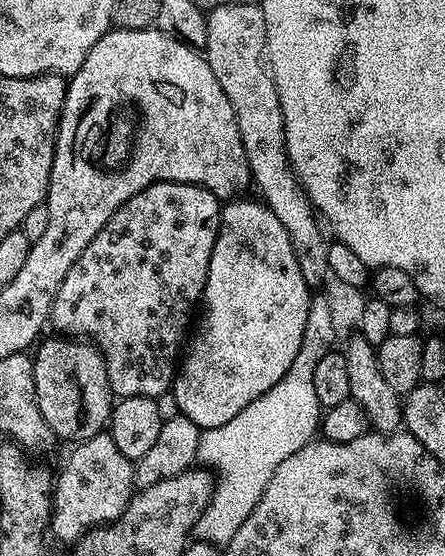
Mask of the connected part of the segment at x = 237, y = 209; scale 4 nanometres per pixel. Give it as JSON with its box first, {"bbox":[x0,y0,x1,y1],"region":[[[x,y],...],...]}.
{"bbox":[172,198,312,430],"region":[[[235,198],[221,205],[218,233],[202,291],[201,303],[206,304],[206,309],[202,317],[201,312],[197,317],[172,385],[179,413],[187,416],[199,430],[232,422],[244,406],[256,402],[260,394],[268,394],[268,390],[288,374],[288,366],[292,366],[296,350],[300,350],[304,322],[308,319],[312,290],[304,282],[300,266],[296,266],[296,254],[284,226],[280,226],[280,218],[276,218],[261,199],[246,199]]]}

